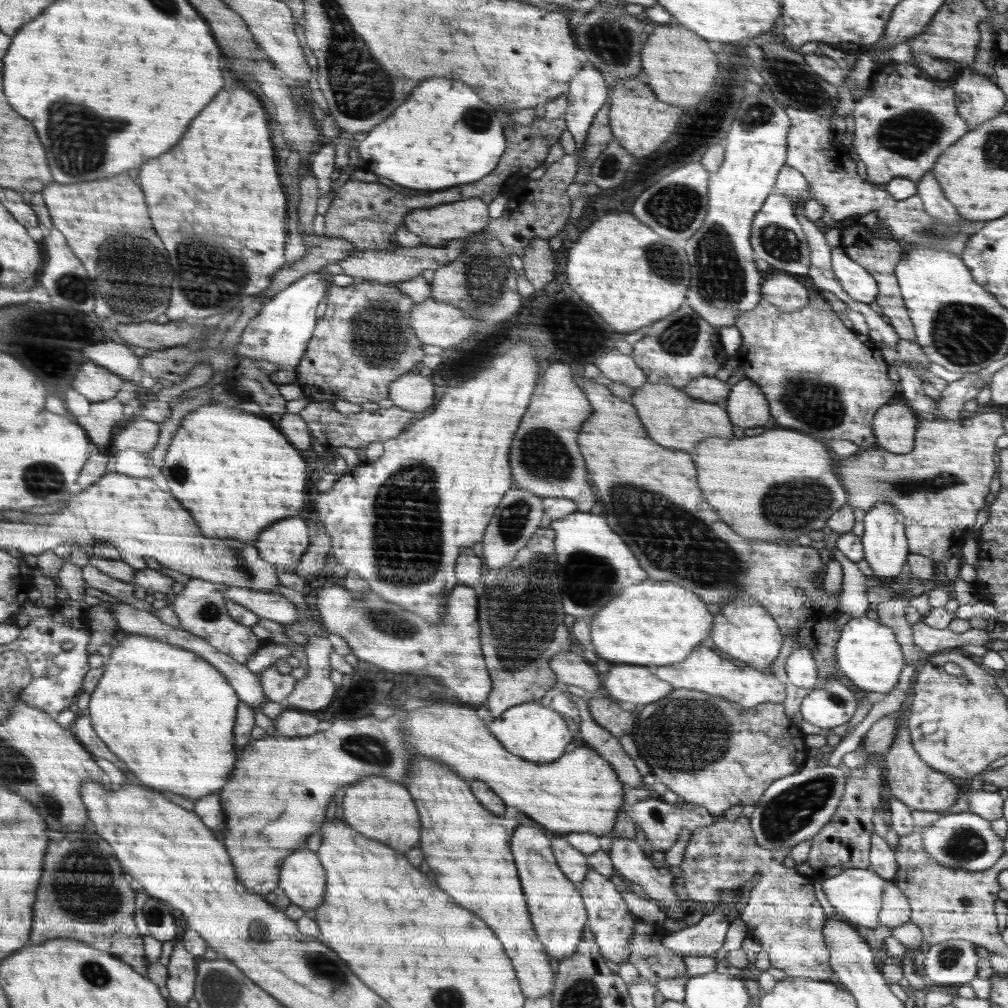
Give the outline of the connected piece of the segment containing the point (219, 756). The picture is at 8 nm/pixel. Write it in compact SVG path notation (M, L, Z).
M129 633L126 639L120 644L112 647L110 650L112 655L108 659L108 663L104 666L106 673L104 678L96 691L91 695L91 702L89 709L91 711L90 718L93 720L95 729L98 731L102 740L106 741L106 744L118 752L120 758L126 758L130 770L142 780L142 784L146 786L152 786L156 790L170 790L170 792L176 792L176 794L184 794L184 796L190 796L194 800L202 798L202 796L208 796L212 792L218 792L222 790L226 784L228 784L228 778L230 774L234 772L236 768L236 762L238 762L238 750L234 746L234 734L236 734L236 724L239 716L239 708L241 707L241 698L237 694L237 688L229 682L229 678L212 662L204 659L202 655L192 651L192 649L186 649L182 645L174 645L168 643L168 641L162 641L156 639L156 637L150 637L150 635L141 635L136 633Z

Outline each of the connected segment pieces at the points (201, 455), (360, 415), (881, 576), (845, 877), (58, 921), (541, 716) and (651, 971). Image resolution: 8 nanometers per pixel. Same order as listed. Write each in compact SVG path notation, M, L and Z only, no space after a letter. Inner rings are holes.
M214 402L210 406L202 405L199 409L196 409L193 413L186 415L181 423L178 431L173 438L173 441L169 447L169 451L165 457L164 475L167 481L170 482L170 490L182 500L182 504L186 504L186 508L190 508L190 512L194 512L194 516L198 516L198 524L202 524L202 530L208 536L214 536L214 538L238 538L242 542L257 542L256 536L262 528L266 528L268 524L280 520L280 518L288 518L288 516L294 516L302 510L304 506L304 486L306 486L306 468L304 468L304 460L300 458L298 450L292 444L285 434L280 434L268 420L260 418L260 416L254 416L254 414L248 414L248 412L242 412L242 410L236 410L236 407L230 408L228 406L220 406Z
M311 401L298 415L306 421L313 440L318 440L323 445L332 444L334 448L340 448L342 445L351 448L351 451L358 447L366 447L372 442L384 443L388 439L397 437L409 427L408 422L414 416L412 412L394 405L386 409L379 408L374 411L362 409L361 412L344 415L336 411L334 402L330 401Z
M878 502L864 516L864 534L862 534L861 542L864 550L863 559L868 562L868 566L874 572L872 577L886 586L892 584L894 578L902 574L906 560L909 560L908 534L905 532L904 516L898 514L898 510L892 504Z
M849 868L840 871L839 875L822 879L822 890L835 914L846 923L860 924L866 928L878 927L878 912L880 906L884 906L885 888L884 878L872 869Z
M88 838L50 842L46 872L38 892L32 944L44 944L52 938L84 940L150 976L146 940L136 926L136 896L138 892L134 892L130 876L124 872L120 860L98 842Z
M525 702L511 707L489 724L490 732L510 753L514 753L523 760L532 761L534 764L547 764L557 760L564 755L566 746L572 742L572 734L568 732L564 718L557 710L542 706L540 702Z
M636 919L634 933L630 939L629 962L633 964L640 977L648 979L653 985L668 978L682 978L687 975L684 957L676 951L668 950L663 946L663 938L668 934L664 924L648 924Z

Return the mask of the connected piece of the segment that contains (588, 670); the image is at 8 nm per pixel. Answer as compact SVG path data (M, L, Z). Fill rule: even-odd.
M560 653L550 659L550 668L554 670L559 685L584 688L588 695L595 693L600 686L600 678L594 668L580 656Z

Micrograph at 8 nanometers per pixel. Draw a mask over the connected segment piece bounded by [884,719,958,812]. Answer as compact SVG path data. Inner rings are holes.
M904 719L899 725L896 740L892 742L891 748L884 755L889 792L891 796L904 802L910 809L940 812L940 810L948 809L956 803L956 796L958 796L956 784L948 778L948 775L944 776L942 772L928 768L929 765L925 764L921 760L921 756L914 752L909 728Z

